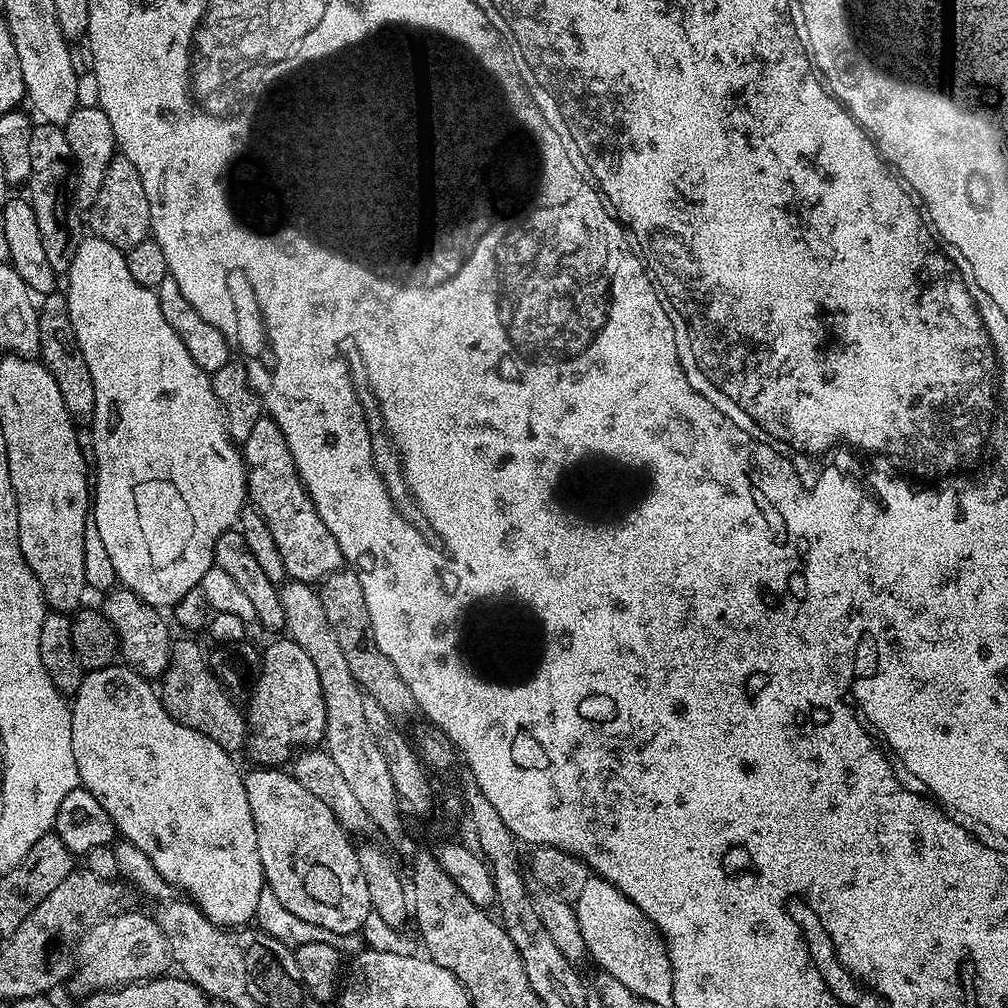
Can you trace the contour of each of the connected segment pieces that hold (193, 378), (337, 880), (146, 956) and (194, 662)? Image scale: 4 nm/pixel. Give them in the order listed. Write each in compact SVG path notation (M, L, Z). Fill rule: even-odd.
M91 234L85 236L85 240L83 237L77 243L74 262L70 262L70 270L66 273L66 280L68 280L66 295L70 326L74 330L80 353L82 358L86 358L86 366L94 382L94 414L90 421L92 430L90 456L94 461L94 499L90 504L90 518L98 526L98 535L106 545L106 554L110 554L110 562L114 562L117 581L123 587L130 589L138 598L145 600L150 607L168 610L180 601L182 594L190 594L190 590L199 588L206 570L214 567L214 546L218 538L223 532L233 531L237 527L248 500L244 458L241 449L228 436L226 418L212 389L211 375L202 371L198 362L190 358L190 350L182 346L182 338L174 334L174 326L170 326L170 322L166 322L166 317L162 315L162 306L158 306L155 291L134 282L130 270L126 270L126 258L121 249L97 236Z
M253 767L252 773L244 776L246 798L250 798L250 814L254 816L254 830L258 834L258 854L262 858L262 870L266 887L302 922L314 922L314 926L332 932L336 936L359 933L372 912L370 890L366 890L366 878L362 866L358 866L356 844L349 833L336 821L334 814L322 798L314 798L302 782L298 782L287 771L279 767Z
M125 910L115 916L109 916L103 922L92 925L90 931L78 942L78 963L72 976L72 983L79 994L91 995L96 991L109 991L126 984L144 983L157 976L165 975L172 966L166 934L157 926L151 915L143 916L137 910Z
M184 638L188 640L180 640L177 639L175 643L172 645L172 658L168 661L168 668L165 670L164 675L159 677L158 680L158 691L160 694L160 701L162 702L162 706L164 709L172 715L178 722L182 722L182 726L190 726L190 730L198 730L198 734L206 734L206 738L210 738L214 742L218 742L218 746L222 746L222 750L226 750L227 752L231 752L233 754L239 753L238 750L240 748L243 749L245 747L247 738L248 738L248 722L243 711L240 712L236 709L236 704L231 700L229 689L225 688L223 684L220 683L219 680L216 679L216 675L212 673L210 667L209 657L206 655L206 652L203 652L202 649L199 648L198 645L195 644L195 639L192 638Z

